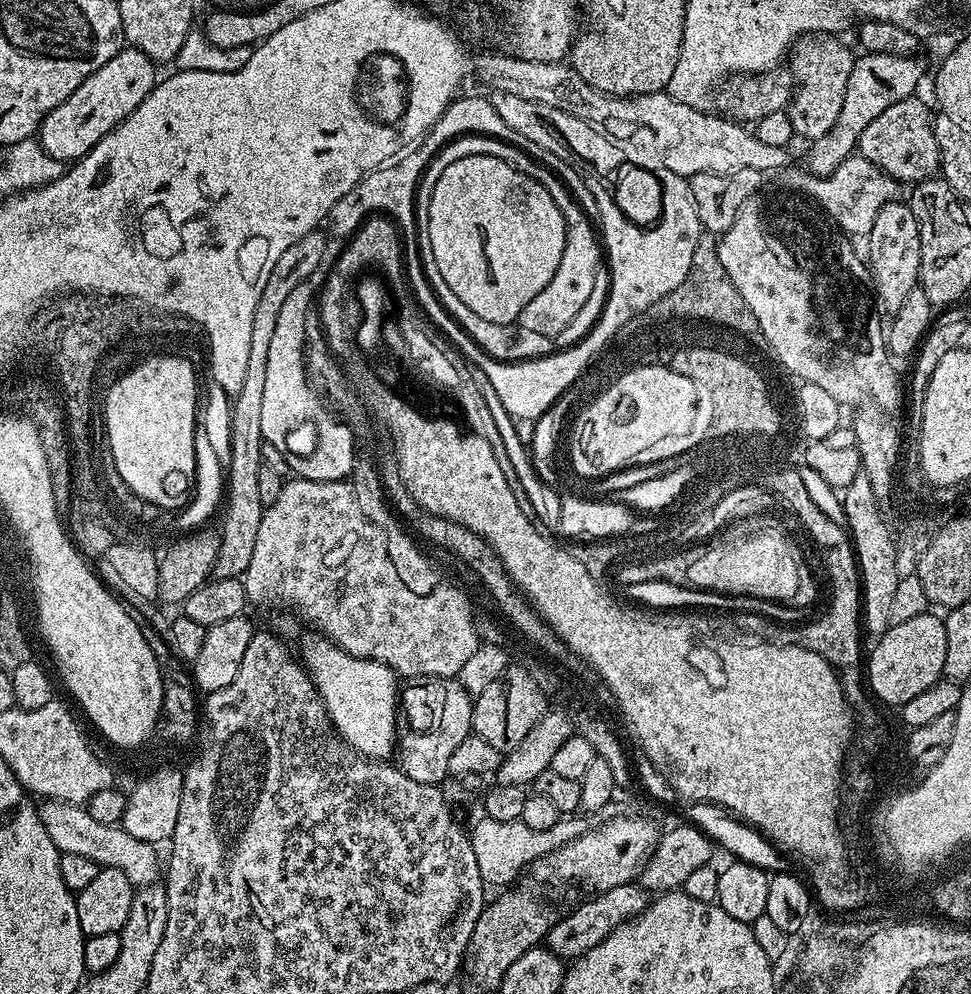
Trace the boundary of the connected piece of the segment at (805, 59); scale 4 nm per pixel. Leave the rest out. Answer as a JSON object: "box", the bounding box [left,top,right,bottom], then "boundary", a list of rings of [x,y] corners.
{"box":[787,32,854,142],"boundary":[[[813,32],[800,37],[790,49],[790,71],[794,81],[792,98],[787,113],[797,137],[811,142],[822,138],[838,122],[842,110],[842,94],[846,94],[846,82],[850,82],[850,70],[854,55],[843,44],[839,35],[831,32]]]}

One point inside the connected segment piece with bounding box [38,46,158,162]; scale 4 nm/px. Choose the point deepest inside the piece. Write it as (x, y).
(112, 93)

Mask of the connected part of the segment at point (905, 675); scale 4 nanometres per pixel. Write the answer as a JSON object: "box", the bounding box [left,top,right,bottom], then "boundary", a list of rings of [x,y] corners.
{"box":[866,614,946,706],"boundary":[[[925,614],[918,618],[910,618],[907,622],[898,622],[888,627],[886,634],[882,634],[875,641],[872,653],[866,656],[866,684],[871,695],[881,705],[893,704],[899,706],[910,702],[922,690],[930,690],[934,682],[938,682],[944,676],[944,663],[946,662],[946,626],[938,615]]]}

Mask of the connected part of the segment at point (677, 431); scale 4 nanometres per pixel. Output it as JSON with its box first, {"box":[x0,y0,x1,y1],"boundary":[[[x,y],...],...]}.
{"box":[572,368,700,478],"boundary":[[[661,368],[632,372],[632,376],[624,376],[624,380],[620,380],[620,384],[608,392],[608,396],[599,394],[588,401],[572,432],[572,468],[580,476],[599,478],[639,464],[656,464],[660,456],[656,449],[659,444],[691,436],[698,426],[700,396],[694,394],[694,385],[688,384],[686,378],[672,376],[672,372],[664,372]]]}

